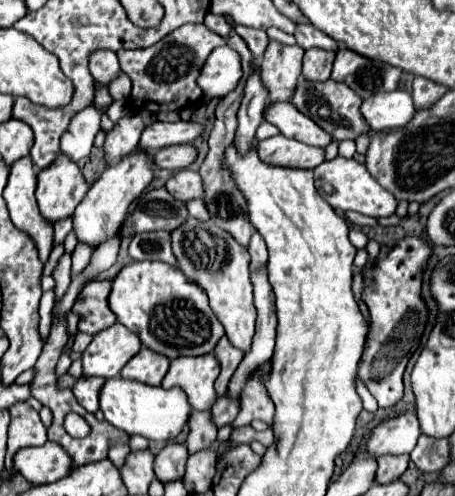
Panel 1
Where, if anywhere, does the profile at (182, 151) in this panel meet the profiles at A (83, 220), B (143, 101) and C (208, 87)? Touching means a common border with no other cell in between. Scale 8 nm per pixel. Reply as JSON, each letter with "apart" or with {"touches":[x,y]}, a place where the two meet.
{"A":{"touches":[152,160]},"B":"apart","C":"apart"}

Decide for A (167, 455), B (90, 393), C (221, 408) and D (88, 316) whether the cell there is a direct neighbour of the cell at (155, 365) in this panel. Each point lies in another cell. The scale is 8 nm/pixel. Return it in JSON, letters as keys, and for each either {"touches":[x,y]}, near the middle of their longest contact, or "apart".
{"A":"apart","B":"apart","C":"apart","D":"apart"}

